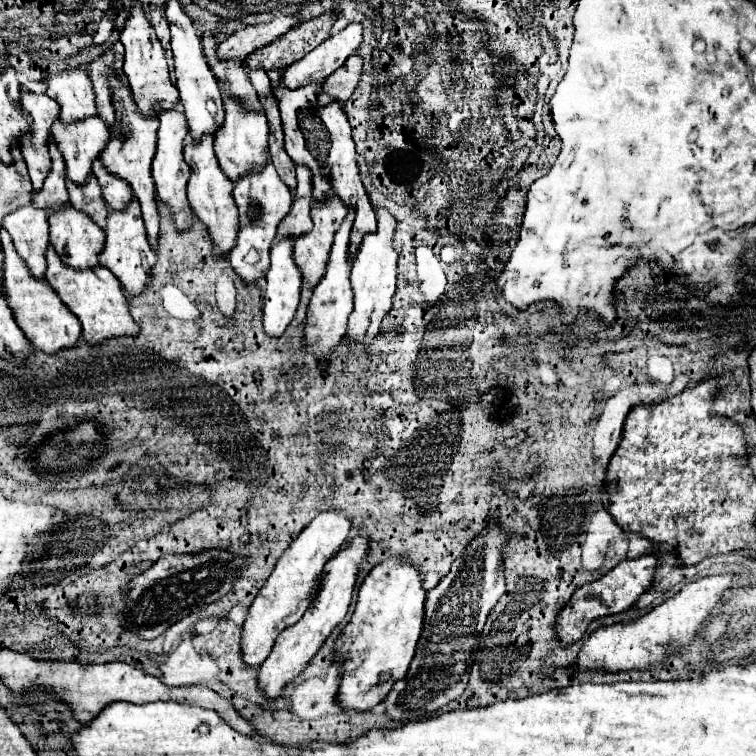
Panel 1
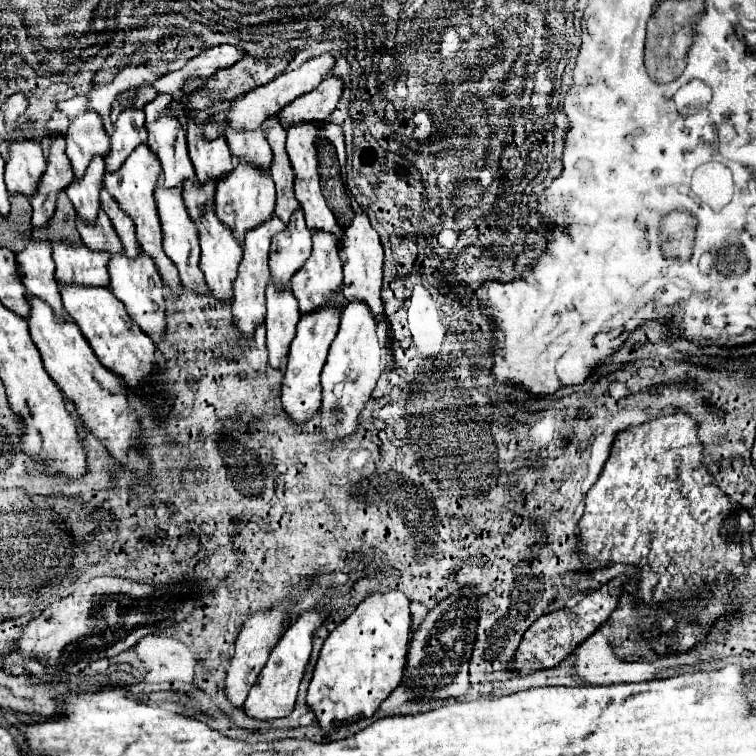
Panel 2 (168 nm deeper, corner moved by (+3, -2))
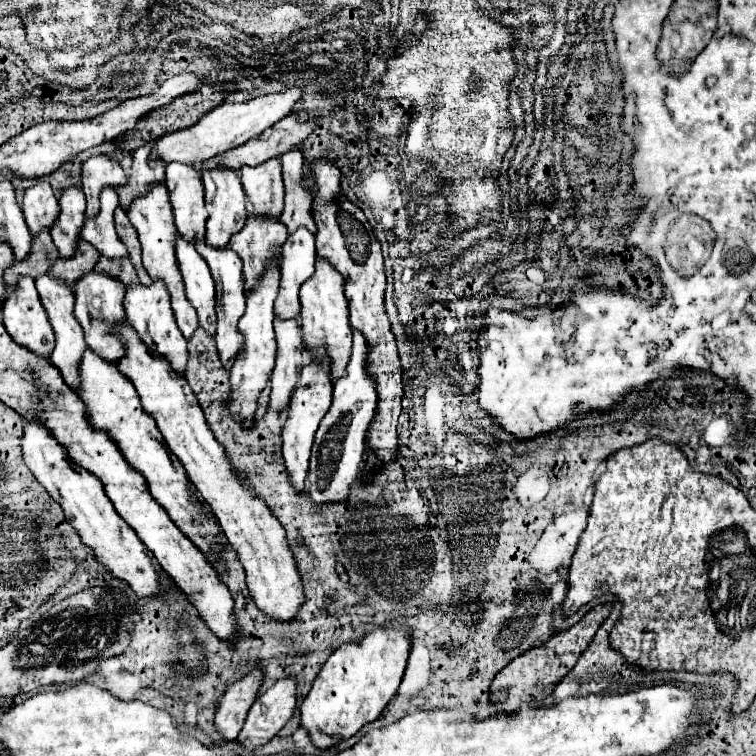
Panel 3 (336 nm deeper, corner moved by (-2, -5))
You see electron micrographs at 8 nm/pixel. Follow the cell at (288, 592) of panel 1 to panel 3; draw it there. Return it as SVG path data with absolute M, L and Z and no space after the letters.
M255 667L253 671L245 673L239 681L235 681L231 687L227 687L215 713L215 729L223 735L223 739L237 739L245 723L245 715L255 703L261 683L263 671Z

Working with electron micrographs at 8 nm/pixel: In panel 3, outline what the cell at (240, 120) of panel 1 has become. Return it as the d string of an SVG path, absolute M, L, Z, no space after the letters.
M249 215L243 229L231 235L229 245L243 259L243 277L247 291L263 273L267 257L275 257L279 261L281 245L285 239L287 227L281 225L277 217L267 215Z

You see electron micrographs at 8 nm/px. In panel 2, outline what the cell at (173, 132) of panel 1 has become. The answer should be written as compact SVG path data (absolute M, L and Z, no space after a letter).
M162 184L156 186L156 204L158 204L158 214L160 214L160 224L162 224L162 234L164 234L164 252L168 258L176 264L180 272L180 280L186 288L190 288L196 294L206 294L206 282L204 274L198 266L200 260L200 246L198 246L198 232L192 222L192 218L186 212L186 206L182 202L182 188L166 190Z

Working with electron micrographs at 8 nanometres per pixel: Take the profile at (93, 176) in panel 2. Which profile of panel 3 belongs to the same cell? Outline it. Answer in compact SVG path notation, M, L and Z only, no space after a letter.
M107 187L101 191L99 201L99 213L97 217L85 217L81 237L89 241L105 257L123 257L127 255L127 249L119 241L113 223L113 211L119 207L119 197L111 187Z

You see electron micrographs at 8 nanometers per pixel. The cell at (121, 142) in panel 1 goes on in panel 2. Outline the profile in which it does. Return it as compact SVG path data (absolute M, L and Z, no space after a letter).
M138 146L138 150L134 150L130 154L130 158L122 164L122 168L118 172L114 172L114 174L106 172L104 188L118 202L118 206L134 220L140 250L156 262L156 268L160 272L164 284L172 290L172 294L178 296L178 294L182 294L182 286L180 286L180 278L178 278L178 270L176 270L174 262L162 250L162 228L160 228L160 222L158 222L156 200L154 200L154 188L156 188L160 172L162 172L162 168L160 168L156 154L148 146Z

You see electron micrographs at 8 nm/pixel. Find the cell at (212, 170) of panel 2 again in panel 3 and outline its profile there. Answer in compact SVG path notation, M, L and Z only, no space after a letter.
M227 167L203 169L201 177L203 177L203 185L205 185L205 205L209 211L205 239L213 247L225 247L229 243L229 237L241 229L241 225L247 217L245 191L241 187L241 181L239 181L239 175L235 169L227 169Z

